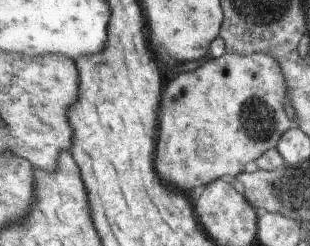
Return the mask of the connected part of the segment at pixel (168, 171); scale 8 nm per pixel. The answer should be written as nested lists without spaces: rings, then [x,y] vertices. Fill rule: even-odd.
[[[226,51],[223,56],[206,60],[205,64],[201,65],[194,72],[183,72],[175,76],[175,80],[171,80],[166,84],[163,102],[161,106],[161,122],[159,122],[159,136],[157,139],[156,148],[156,168],[160,179],[169,184],[175,190],[183,192],[191,192],[199,186],[208,186],[213,181],[223,178],[223,176],[237,176],[243,172],[245,164],[255,160],[264,154],[269,149],[275,149],[279,142],[281,134],[283,134],[292,122],[283,111],[283,104],[288,97],[288,88],[280,64],[267,53],[251,53],[250,55],[239,55],[230,51]]]

